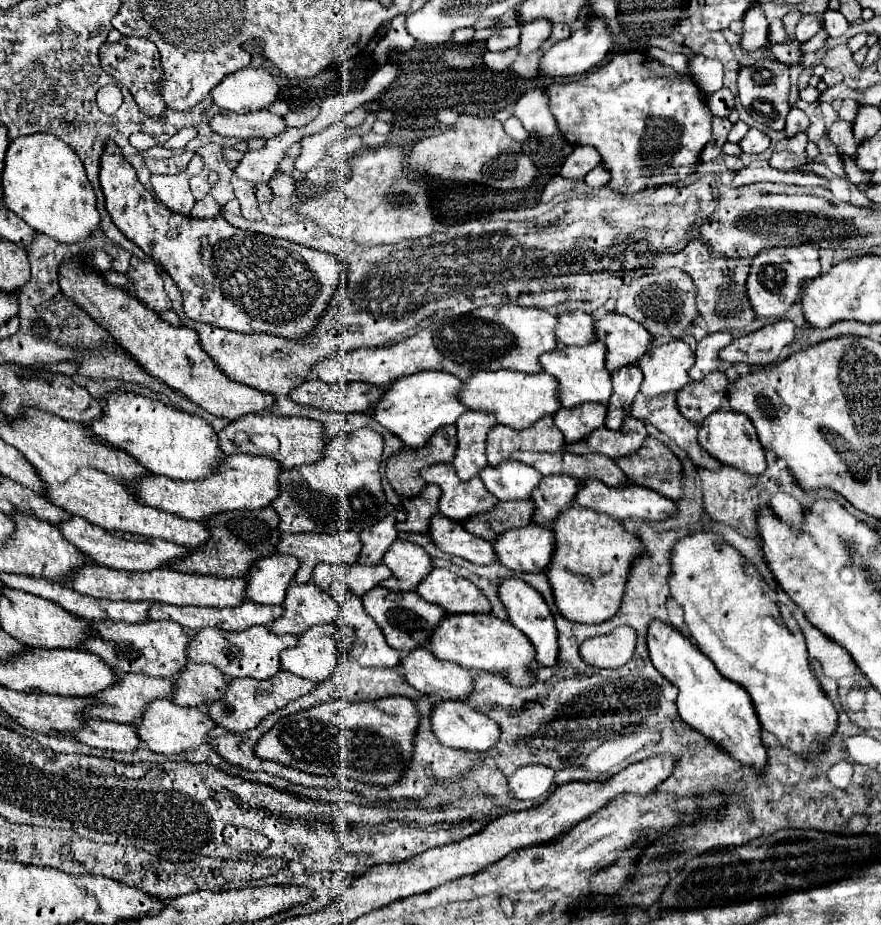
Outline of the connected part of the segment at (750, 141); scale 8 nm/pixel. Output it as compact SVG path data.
M749 129L747 135L741 139L739 147L743 153L763 153L769 147L769 143L771 143L769 135L765 135L759 129Z

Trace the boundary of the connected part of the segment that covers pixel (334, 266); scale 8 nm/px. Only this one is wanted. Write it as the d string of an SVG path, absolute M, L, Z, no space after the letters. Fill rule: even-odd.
M107 141L107 149L103 149L101 155L99 183L105 195L105 207L113 223L127 239L139 245L149 257L155 259L155 263L159 263L171 275L183 295L185 315L193 321L211 323L215 327L239 333L263 331L279 337L301 339L307 337L317 325L321 313L331 301L333 291L341 283L341 261L335 255L313 251L291 241L237 229L229 225L221 215L215 215L211 219L193 219L169 211L163 203L157 203L155 197L139 183L135 169L121 155L119 147L115 147L115 143L111 141Z

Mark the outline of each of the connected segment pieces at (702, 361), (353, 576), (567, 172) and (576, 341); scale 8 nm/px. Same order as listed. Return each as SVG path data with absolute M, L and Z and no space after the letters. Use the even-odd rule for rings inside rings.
M717 331L717 333L709 333L707 337L703 337L697 343L695 349L695 365L691 367L689 375L693 381L701 381L705 375L717 371L719 367L719 351L723 347L727 347L727 343L731 343L733 337L727 331Z
M361 563L329 565L329 569L333 569L335 579L345 581L355 591L357 597L365 595L365 591L377 587L381 581L391 577L391 571L383 563L377 563L377 565L361 565Z
M575 147L575 151L563 163L559 175L565 179L579 179L599 165L601 165L601 155L595 147Z
M575 309L575 311L559 311L557 313L557 345L587 345L595 341L593 333L593 317Z

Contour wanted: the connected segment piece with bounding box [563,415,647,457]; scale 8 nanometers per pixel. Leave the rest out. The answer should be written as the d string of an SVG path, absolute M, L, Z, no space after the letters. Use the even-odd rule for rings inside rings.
M627 415L619 431L601 427L599 431L593 431L587 439L581 439L579 443L573 443L573 445L565 443L563 449L579 455L601 453L607 457L625 457L629 453L635 453L643 445L645 437L647 437L647 431L643 421Z

